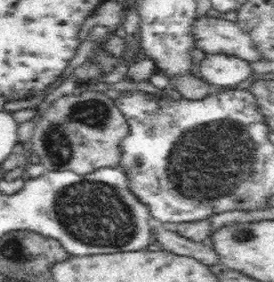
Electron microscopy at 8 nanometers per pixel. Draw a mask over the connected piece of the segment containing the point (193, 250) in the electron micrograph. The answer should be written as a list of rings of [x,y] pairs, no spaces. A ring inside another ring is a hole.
[[[155,222],[153,224],[153,238],[155,242],[159,242],[163,246],[163,250],[169,250],[169,252],[175,252],[175,254],[181,254],[181,256],[191,256],[191,258],[197,258],[199,262],[207,264],[207,266],[213,266],[213,264],[223,264],[221,262],[221,256],[217,254],[215,248],[211,246],[205,246],[205,244],[199,244],[199,242],[193,242],[189,238],[183,238],[179,236],[177,232],[171,232],[171,230],[165,230],[161,222]]]

